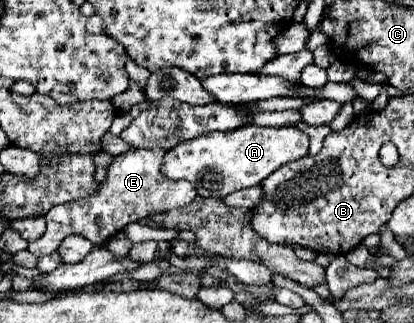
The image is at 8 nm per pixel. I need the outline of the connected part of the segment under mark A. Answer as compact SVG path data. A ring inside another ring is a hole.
M250 125L242 131L222 135L202 135L190 143L178 143L164 159L164 175L194 183L200 197L226 197L232 191L260 185L278 167L308 155L310 139L298 127L260 127Z

